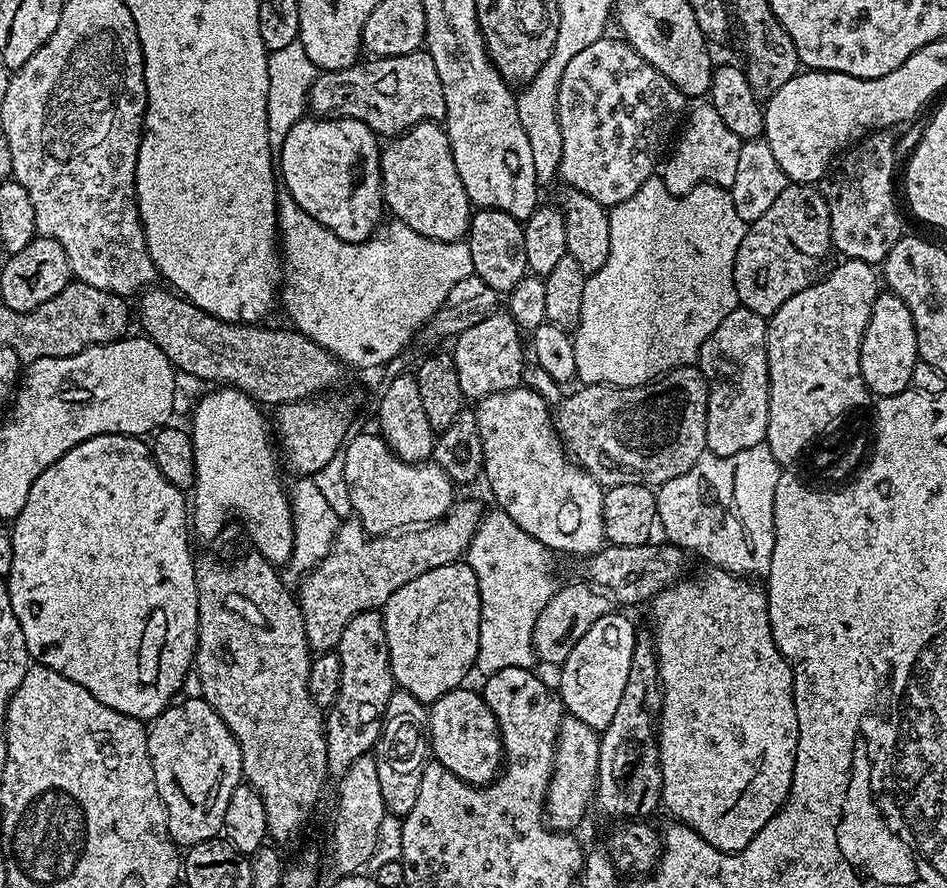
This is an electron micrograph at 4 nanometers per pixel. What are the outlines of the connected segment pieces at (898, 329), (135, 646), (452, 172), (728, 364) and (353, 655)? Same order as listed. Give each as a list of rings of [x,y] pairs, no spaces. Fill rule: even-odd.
[[[881,291],[872,307],[870,322],[866,326],[860,347],[860,369],[869,393],[882,397],[905,391],[912,383],[912,371],[918,359],[917,350],[914,318],[910,318],[906,302],[902,302],[902,298],[892,292]]]
[[[102,434],[74,446],[74,450],[62,454],[54,466],[46,466],[46,470],[38,474],[34,486],[30,486],[30,494],[26,494],[26,506],[22,506],[16,519],[11,521],[10,531],[14,542],[14,566],[10,566],[6,583],[10,606],[18,618],[18,626],[22,626],[29,657],[35,663],[45,664],[50,670],[70,678],[70,682],[78,682],[78,686],[90,690],[90,694],[94,694],[102,706],[110,706],[110,710],[118,710],[145,722],[151,722],[164,713],[177,699],[176,691],[178,694],[183,689],[184,679],[194,668],[198,642],[198,590],[196,560],[188,545],[190,504],[185,493],[172,485],[162,470],[158,470],[152,461],[151,447],[139,436],[122,434]]]
[[[439,123],[415,124],[383,145],[380,189],[387,211],[418,234],[438,242],[454,242],[467,237],[474,205],[466,194],[466,186],[462,186],[462,178],[458,178],[448,133]]]
[[[737,307],[722,322],[718,322],[718,327],[706,342],[702,342],[700,355],[698,357],[698,367],[704,375],[704,380],[708,384],[708,413],[706,414],[706,442],[708,443],[707,451],[714,456],[733,456],[742,454],[742,450],[750,450],[754,446],[765,443],[768,435],[766,426],[770,422],[770,374],[768,373],[768,320],[762,314],[754,314],[754,310],[749,308]]]
[[[374,611],[350,618],[346,630],[342,630],[338,651],[342,662],[342,686],[338,686],[338,698],[327,709],[324,721],[328,771],[336,778],[341,777],[356,758],[375,749],[386,706],[394,691],[383,615]]]

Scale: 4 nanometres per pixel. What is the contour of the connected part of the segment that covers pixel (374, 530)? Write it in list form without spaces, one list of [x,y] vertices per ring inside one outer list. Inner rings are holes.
[[[372,432],[353,435],[342,449],[344,488],[356,511],[353,512],[355,519],[360,521],[369,536],[387,536],[397,530],[427,526],[442,519],[454,503],[452,479],[434,462],[425,462],[417,470],[399,460],[389,450],[384,437]]]

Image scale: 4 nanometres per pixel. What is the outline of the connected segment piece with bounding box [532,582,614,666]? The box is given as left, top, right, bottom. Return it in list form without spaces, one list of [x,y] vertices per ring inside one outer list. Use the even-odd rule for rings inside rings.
[[[591,583],[568,584],[557,587],[552,593],[550,602],[542,606],[542,614],[538,614],[538,622],[534,622],[534,634],[532,635],[532,648],[536,651],[536,659],[542,665],[553,664],[559,666],[566,662],[570,650],[602,618],[606,613],[613,611],[614,604],[609,593],[593,586]]]

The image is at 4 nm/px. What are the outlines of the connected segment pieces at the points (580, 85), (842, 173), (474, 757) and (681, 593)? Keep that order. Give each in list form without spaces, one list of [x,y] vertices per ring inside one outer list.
[[[601,38],[598,42],[590,42],[586,50],[574,54],[574,58],[566,62],[566,70],[562,70],[562,78],[558,82],[556,109],[558,126],[562,126],[562,162],[558,173],[559,179],[564,179],[563,183],[567,187],[582,190],[582,194],[590,194],[594,202],[611,210],[616,204],[626,202],[626,198],[638,194],[641,186],[647,180],[653,179],[685,115],[686,98],[623,38],[608,39]]]
[[[881,130],[879,132],[869,132],[863,138],[857,139],[855,143],[851,145],[835,161],[834,167],[825,175],[822,181],[822,191],[824,193],[824,197],[826,198],[826,206],[830,210],[830,230],[832,231],[832,247],[838,253],[841,252],[841,257],[850,259],[850,260],[861,260],[862,262],[866,262],[867,264],[871,264],[873,266],[883,265],[885,258],[888,257],[888,250],[893,248],[894,245],[900,241],[900,237],[905,235],[906,228],[904,228],[904,220],[900,217],[900,208],[896,205],[896,192],[898,196],[898,184],[896,184],[892,179],[897,179],[898,176],[898,168],[896,172],[896,135],[897,133],[892,130]]]
[[[461,686],[442,694],[442,698],[430,705],[428,736],[435,763],[446,766],[450,774],[462,778],[467,784],[490,784],[501,771],[498,722],[479,691],[471,692],[468,686]]]
[[[712,566],[693,580],[681,579],[671,588],[664,588],[650,601],[652,607],[651,635],[656,641],[656,657],[660,659],[660,687],[664,689],[664,704],[660,707],[658,721],[658,743],[660,745],[660,773],[662,786],[660,798],[663,807],[673,812],[675,819],[687,824],[710,846],[719,852],[740,852],[760,833],[762,826],[776,816],[776,811],[784,805],[790,794],[790,782],[794,778],[794,762],[798,746],[798,714],[794,706],[794,686],[792,667],[788,659],[780,653],[774,642],[774,634],[768,617],[768,598],[759,583],[743,576],[734,576]]]

